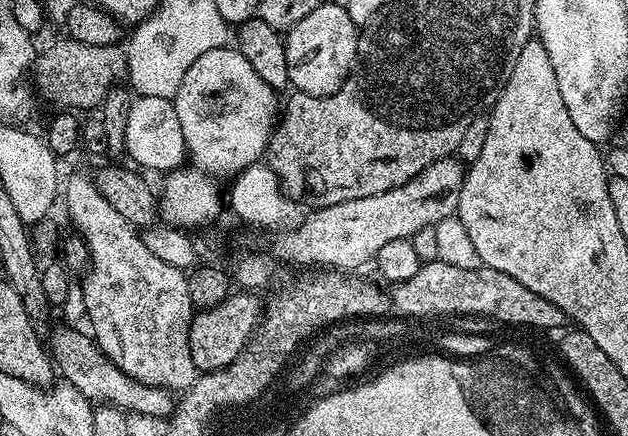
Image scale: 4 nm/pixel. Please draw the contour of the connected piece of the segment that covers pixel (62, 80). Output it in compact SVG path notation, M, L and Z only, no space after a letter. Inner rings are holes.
M63 37L47 52L40 54L33 64L33 83L43 90L43 95L59 109L98 108L111 88L122 84L127 78L127 52L116 45L81 45ZM35 75L35 83L34 83Z

